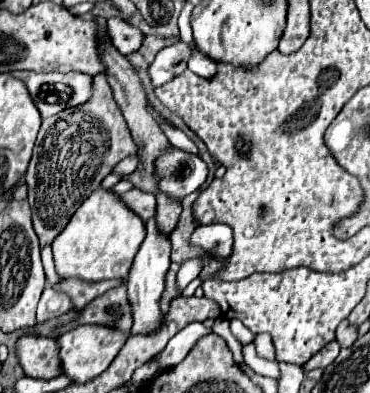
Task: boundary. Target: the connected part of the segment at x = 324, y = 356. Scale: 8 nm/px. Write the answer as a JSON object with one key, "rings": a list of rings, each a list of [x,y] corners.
{"rings":[[[333,341],[333,343],[329,343],[329,345],[325,345],[317,355],[313,355],[305,365],[303,365],[303,369],[305,371],[311,371],[311,369],[317,369],[317,367],[321,367],[321,369],[325,369],[327,365],[331,365],[333,361],[335,361],[335,357],[339,355],[339,343],[337,341]]]}

